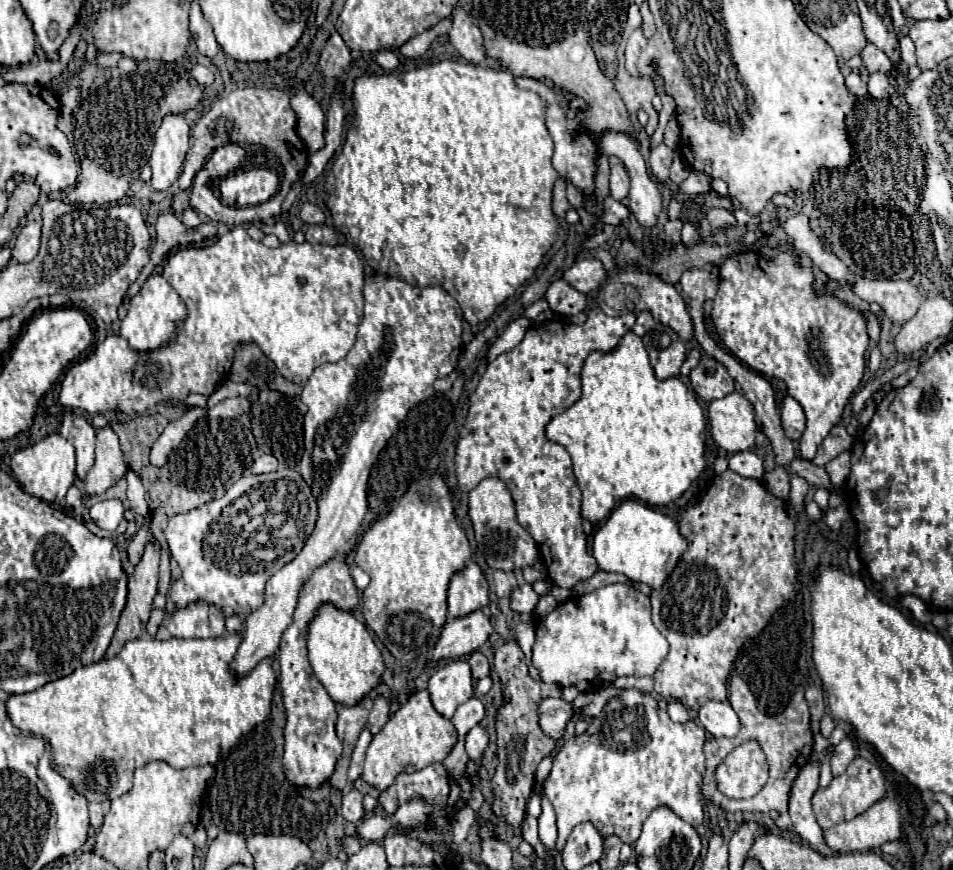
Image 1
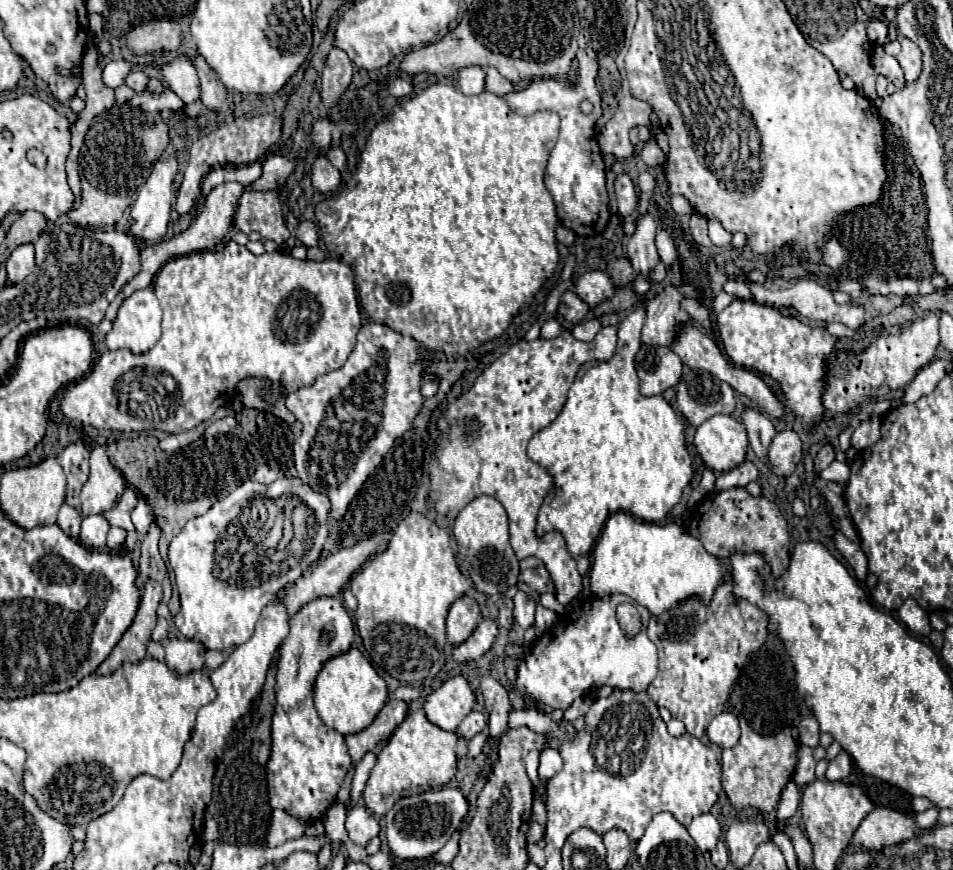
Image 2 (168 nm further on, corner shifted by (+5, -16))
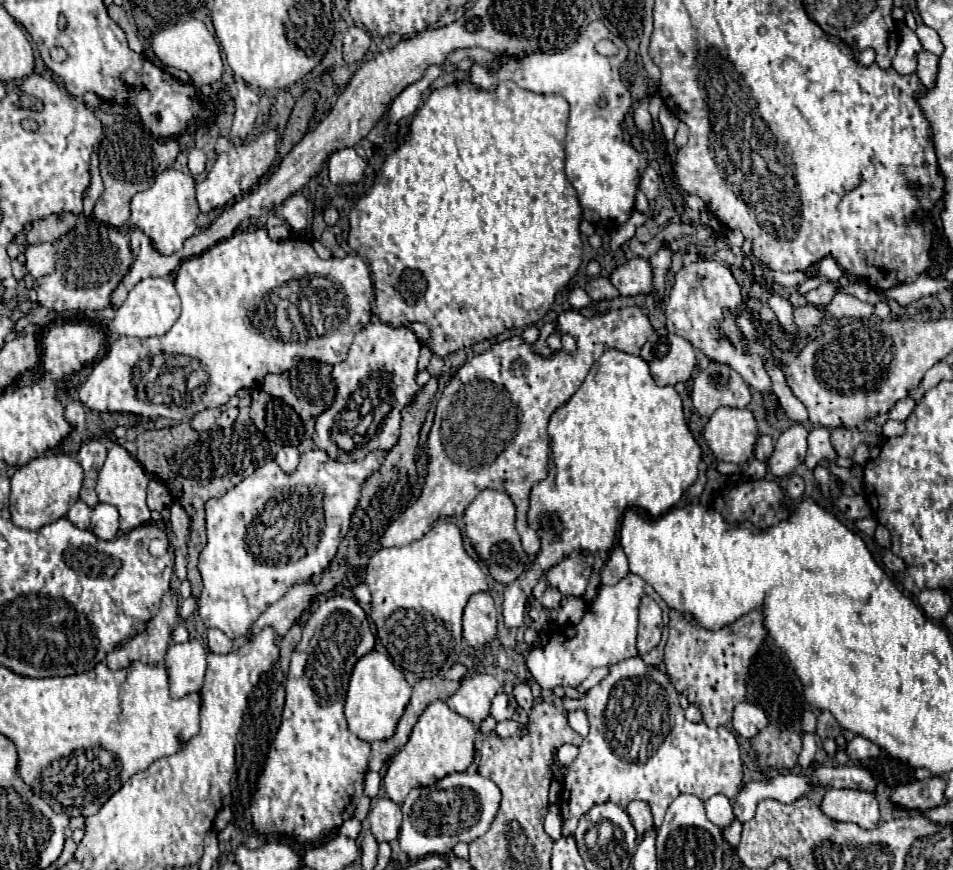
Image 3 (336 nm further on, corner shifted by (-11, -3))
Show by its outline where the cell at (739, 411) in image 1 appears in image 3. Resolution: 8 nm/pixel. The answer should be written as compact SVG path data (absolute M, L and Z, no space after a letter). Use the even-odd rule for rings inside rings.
M720 407L710 417L704 439L718 461L746 463L758 439L758 423L750 409Z

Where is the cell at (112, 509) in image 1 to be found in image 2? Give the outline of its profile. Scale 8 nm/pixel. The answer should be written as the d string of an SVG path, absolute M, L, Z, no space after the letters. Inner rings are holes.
M86 516L82 520L80 530L80 542L88 548L104 548L106 546L106 534L108 534L108 520L104 516Z

